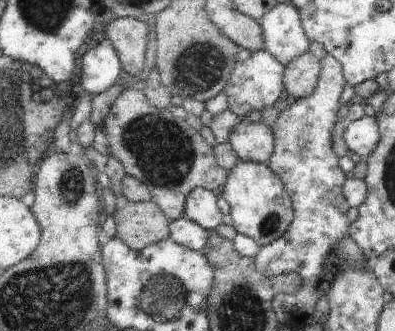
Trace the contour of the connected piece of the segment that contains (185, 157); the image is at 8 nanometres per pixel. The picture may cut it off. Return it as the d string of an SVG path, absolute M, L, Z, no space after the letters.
M139 89L123 90L102 122L103 133L109 140L111 156L123 164L126 175L132 176L147 187L147 191L151 193L151 201L170 221L185 217L185 201L191 191L204 188L213 192L227 183L228 173L216 163L214 149L206 143L204 137L187 121L174 117L172 112L155 109Z

